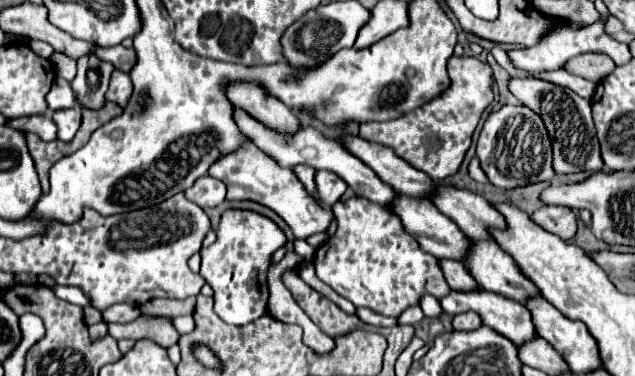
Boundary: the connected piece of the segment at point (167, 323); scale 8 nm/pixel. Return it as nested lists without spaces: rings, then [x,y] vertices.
[[[141,315],[139,319],[131,321],[131,323],[107,323],[107,327],[109,327],[109,335],[113,339],[137,341],[137,339],[149,337],[163,347],[171,347],[179,339],[179,333],[173,329],[171,319],[161,319],[161,317]]]

